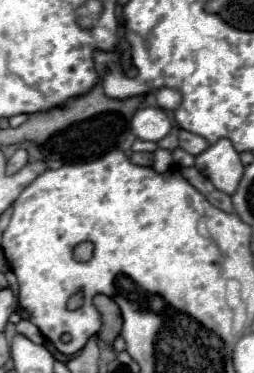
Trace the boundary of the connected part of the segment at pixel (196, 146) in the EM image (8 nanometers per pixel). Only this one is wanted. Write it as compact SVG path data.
M185 129L179 131L179 147L183 151L187 151L191 155L199 155L199 153L203 153L203 149L207 149L207 145L209 143L203 137L199 137L199 135L191 133L191 131L185 131Z

